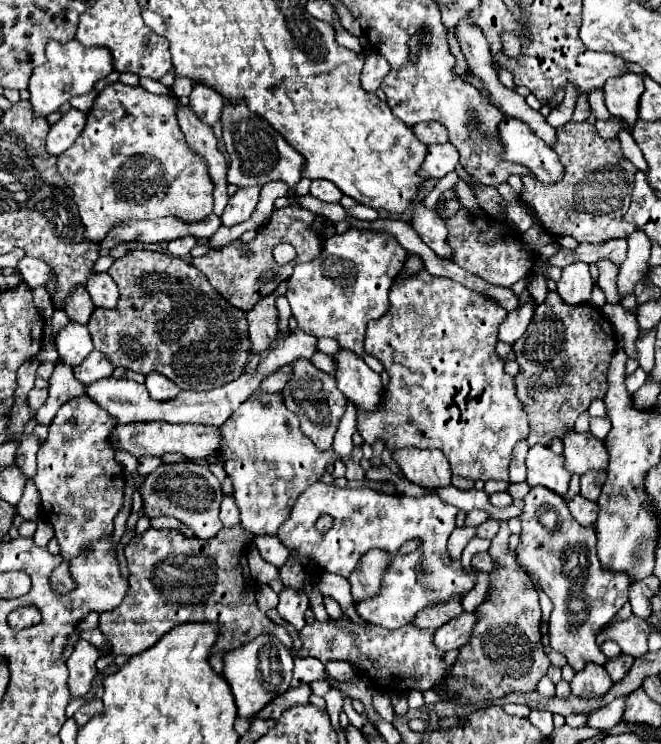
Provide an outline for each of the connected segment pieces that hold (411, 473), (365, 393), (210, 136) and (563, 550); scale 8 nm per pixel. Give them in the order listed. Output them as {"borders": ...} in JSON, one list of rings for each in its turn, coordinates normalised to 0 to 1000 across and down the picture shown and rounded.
{"borders":[[[[608,602],[593,610],[593,618],[602,624],[608,637],[641,656],[681,653],[681,629],[669,608],[635,605],[635,602]]],[[[514,470],[505,484],[511,487],[508,513],[514,527],[548,554],[566,554],[578,538],[581,519],[575,503],[563,500],[554,487],[536,473]]],[[[275,137],[266,140],[266,159],[272,167],[272,175],[281,183],[284,196],[300,204],[312,220],[315,220],[315,231],[321,237],[324,245],[324,288],[336,290],[342,272],[345,272],[345,245],[342,245],[342,215],[336,210],[336,204],[327,196],[327,183],[321,177],[321,169],[315,169],[312,164],[306,164],[284,142],[278,142]]],[[[817,653],[805,656],[793,669],[793,685],[787,691],[787,699],[790,699],[790,715],[787,715],[787,734],[781,739],[784,758],[793,763],[793,769],[805,769],[811,774],[820,793],[829,798],[829,804],[838,812],[838,820],[829,836],[832,868],[850,876],[859,884],[859,892],[871,903],[884,901],[884,895],[891,890],[914,895],[920,884],[911,879],[908,868],[902,866],[902,849],[923,831],[932,828],[932,823],[941,817],[944,809],[950,809],[950,774],[926,774],[923,769],[914,769],[914,763],[908,763],[908,753],[902,747],[899,710],[877,710],[877,704],[865,699],[865,691],[853,677],[853,672],[838,661],[829,661],[826,656],[817,656]]]]}

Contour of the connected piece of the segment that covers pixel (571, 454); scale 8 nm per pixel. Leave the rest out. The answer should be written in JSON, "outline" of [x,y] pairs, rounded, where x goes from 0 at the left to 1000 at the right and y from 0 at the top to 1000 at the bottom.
{"outline":[[[868,578],[859,581],[853,589],[853,616],[856,629],[865,637],[887,637],[893,632],[917,632],[920,629],[920,608],[914,594],[902,591],[893,581],[871,583]]]}

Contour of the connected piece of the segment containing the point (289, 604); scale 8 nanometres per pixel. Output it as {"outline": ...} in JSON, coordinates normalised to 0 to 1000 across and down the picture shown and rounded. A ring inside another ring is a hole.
{"outline":[[[430,790],[424,798],[424,809],[421,809],[421,825],[439,836],[448,847],[454,847],[463,833],[460,833],[460,823],[466,817],[466,804],[460,798],[460,793],[445,793],[445,790]]]}

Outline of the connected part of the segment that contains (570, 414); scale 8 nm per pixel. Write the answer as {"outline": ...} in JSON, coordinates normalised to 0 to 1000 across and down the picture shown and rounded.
{"outline":[[[829,392],[826,403],[811,411],[799,444],[775,468],[787,489],[787,500],[778,505],[781,532],[802,567],[796,594],[799,599],[832,599],[838,589],[853,589],[896,538],[914,535],[914,522],[920,522],[917,500],[932,470],[926,435],[905,414],[893,409],[862,411],[841,392]]]}

